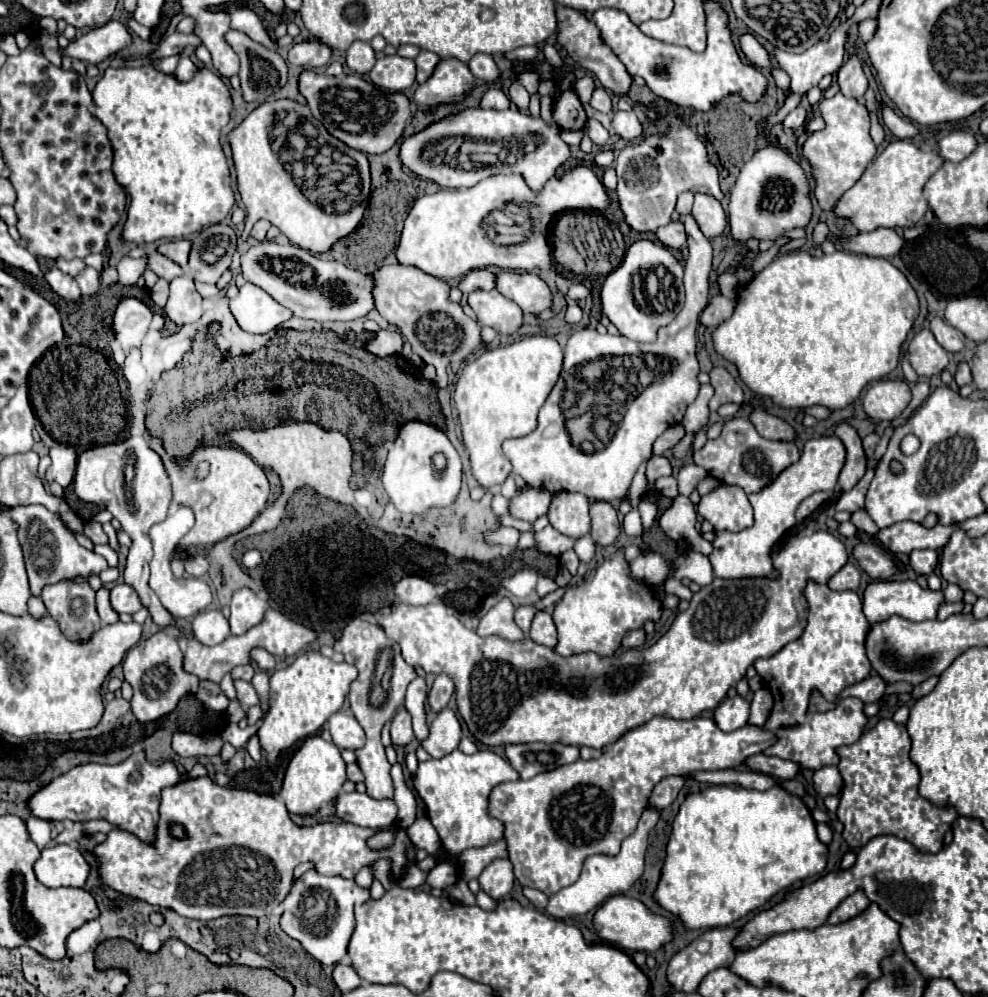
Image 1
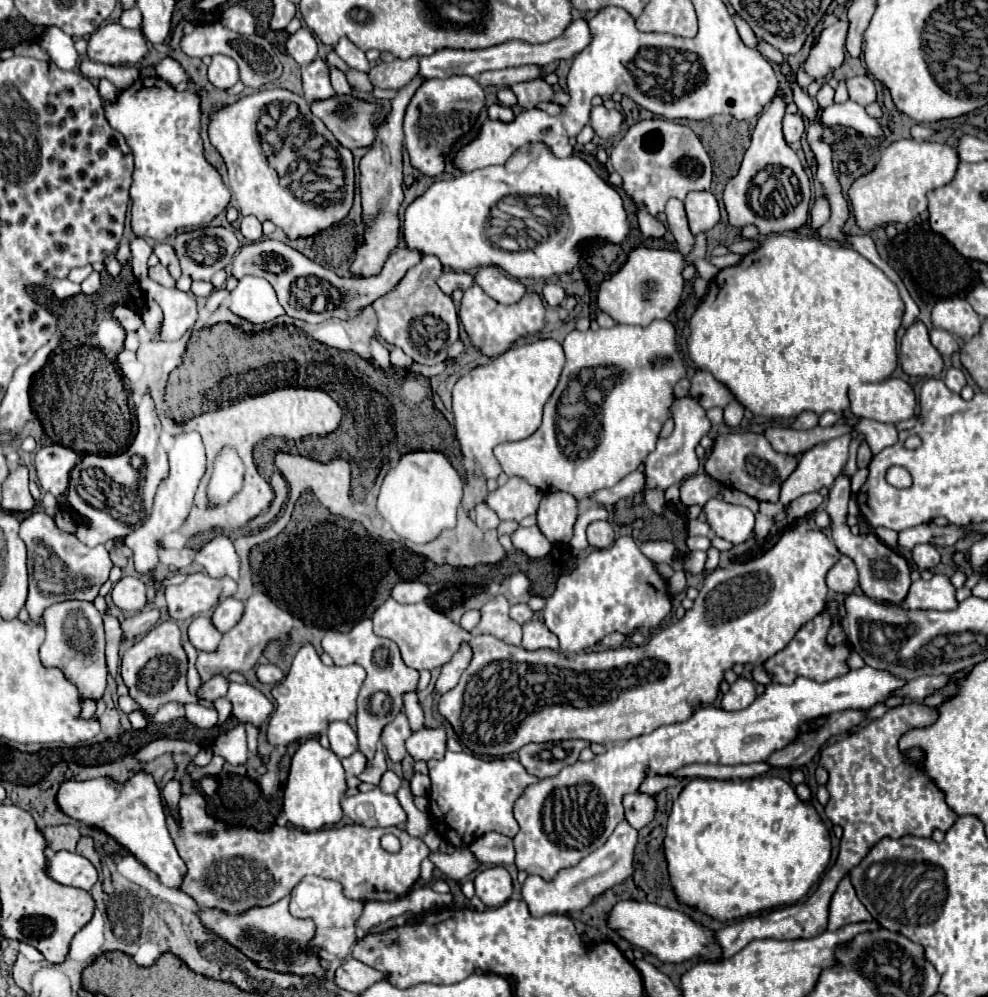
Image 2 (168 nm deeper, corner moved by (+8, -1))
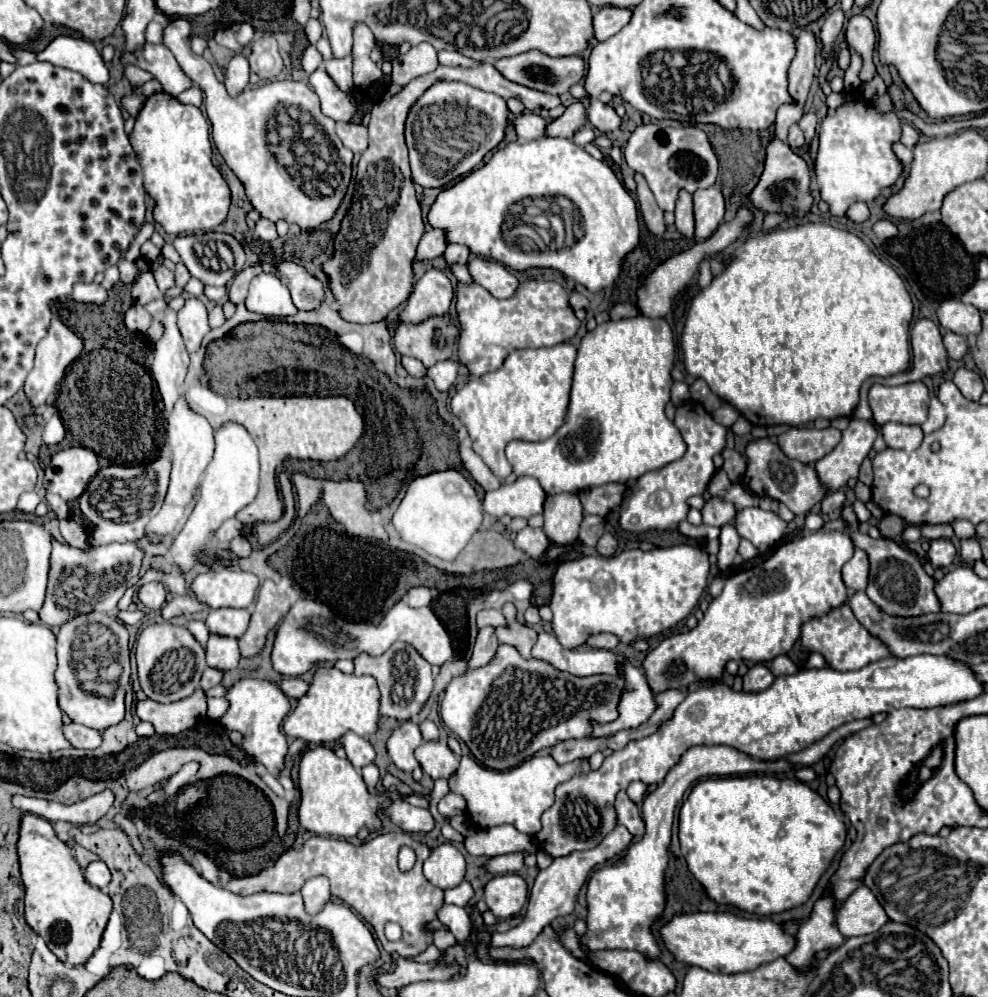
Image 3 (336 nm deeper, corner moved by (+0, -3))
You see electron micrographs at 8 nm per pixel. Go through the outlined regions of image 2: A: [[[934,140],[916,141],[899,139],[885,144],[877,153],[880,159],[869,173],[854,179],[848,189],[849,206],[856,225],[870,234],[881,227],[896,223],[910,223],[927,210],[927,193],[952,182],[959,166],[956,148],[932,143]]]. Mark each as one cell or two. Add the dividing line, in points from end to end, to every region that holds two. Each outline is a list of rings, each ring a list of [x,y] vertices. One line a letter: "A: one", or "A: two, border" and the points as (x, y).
A: one

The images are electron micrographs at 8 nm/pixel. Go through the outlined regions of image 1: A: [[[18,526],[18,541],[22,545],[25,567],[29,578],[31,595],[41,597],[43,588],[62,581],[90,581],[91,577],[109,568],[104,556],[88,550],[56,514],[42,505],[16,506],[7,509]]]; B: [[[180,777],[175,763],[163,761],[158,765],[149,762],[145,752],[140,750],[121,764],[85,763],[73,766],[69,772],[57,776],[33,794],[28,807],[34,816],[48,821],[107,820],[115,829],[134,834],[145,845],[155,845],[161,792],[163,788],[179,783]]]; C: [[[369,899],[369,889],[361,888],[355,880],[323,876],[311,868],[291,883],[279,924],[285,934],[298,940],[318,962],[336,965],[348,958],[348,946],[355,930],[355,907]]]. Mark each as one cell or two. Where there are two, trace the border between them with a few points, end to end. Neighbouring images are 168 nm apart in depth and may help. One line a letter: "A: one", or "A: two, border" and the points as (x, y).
A: one
B: one
C: one

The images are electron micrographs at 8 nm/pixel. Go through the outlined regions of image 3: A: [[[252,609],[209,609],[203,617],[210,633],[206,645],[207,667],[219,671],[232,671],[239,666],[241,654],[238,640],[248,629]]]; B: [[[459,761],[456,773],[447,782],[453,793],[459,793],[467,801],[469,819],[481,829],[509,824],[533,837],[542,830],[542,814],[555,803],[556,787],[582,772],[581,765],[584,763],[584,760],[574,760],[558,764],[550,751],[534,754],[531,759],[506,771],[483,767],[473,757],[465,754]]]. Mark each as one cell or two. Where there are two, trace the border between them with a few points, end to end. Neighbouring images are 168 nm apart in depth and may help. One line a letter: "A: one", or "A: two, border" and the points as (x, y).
A: two, border (210, 634), (231, 636), (236, 640)
B: one

